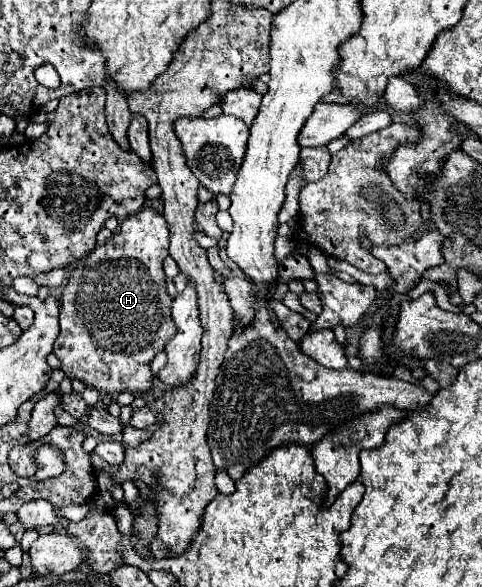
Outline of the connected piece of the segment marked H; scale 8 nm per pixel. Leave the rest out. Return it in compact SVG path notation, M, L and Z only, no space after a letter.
M145 207L139 213L127 217L107 243L93 249L73 265L61 297L61 333L53 347L53 353L63 363L61 369L69 379L81 379L89 387L107 393L149 391L153 379L149 365L155 353L159 353L177 331L171 319L171 297L167 295L163 273L163 259L167 255L167 221L153 207Z

